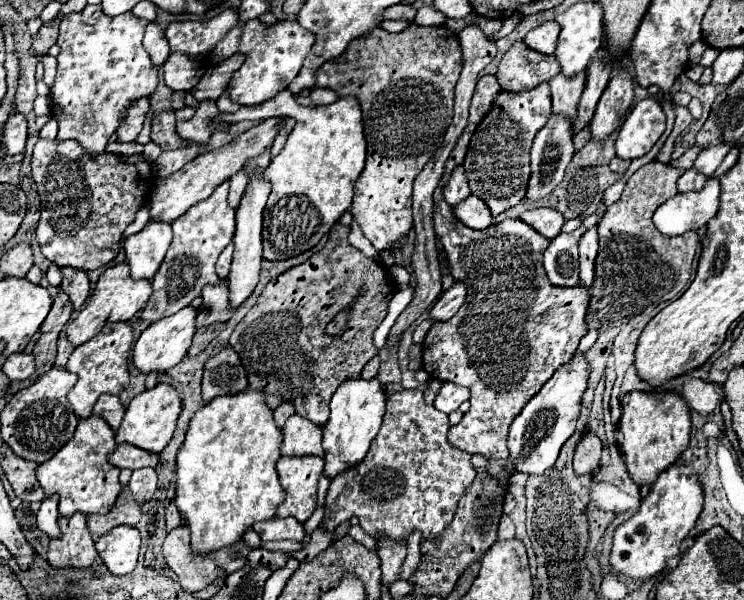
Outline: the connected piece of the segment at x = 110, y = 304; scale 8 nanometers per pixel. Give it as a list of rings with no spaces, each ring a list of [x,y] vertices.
[[[125,262],[109,266],[97,280],[95,290],[91,294],[91,300],[85,304],[85,308],[79,312],[79,316],[69,324],[67,328],[67,338],[79,346],[87,340],[91,340],[93,336],[97,336],[101,332],[101,328],[107,322],[119,322],[119,320],[131,320],[139,310],[145,308],[149,296],[151,296],[153,288],[149,280],[133,280],[129,274],[129,266]]]

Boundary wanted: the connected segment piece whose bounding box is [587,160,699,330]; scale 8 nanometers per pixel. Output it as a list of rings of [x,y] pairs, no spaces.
[[[657,160],[641,166],[625,184],[625,190],[621,194],[621,198],[611,204],[605,214],[603,220],[597,224],[597,232],[599,232],[599,256],[595,260],[595,280],[593,286],[589,288],[591,292],[591,300],[589,300],[589,308],[587,308],[587,326],[589,328],[611,328],[617,326],[621,322],[631,320],[633,316],[641,314],[645,308],[649,306],[657,306],[661,302],[671,302],[675,296],[681,296],[689,284],[689,276],[691,276],[693,258],[697,252],[697,232],[687,232],[683,236],[663,236],[651,216],[653,212],[671,196],[677,194],[677,178],[683,174],[685,170],[675,168],[671,164],[661,164]]]

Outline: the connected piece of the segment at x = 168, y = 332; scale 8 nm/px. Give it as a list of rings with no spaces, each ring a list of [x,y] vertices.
[[[187,306],[187,308],[179,310],[177,314],[163,318],[159,322],[153,322],[147,330],[143,330],[143,334],[139,336],[139,340],[133,346],[135,368],[141,374],[149,374],[149,372],[165,372],[165,370],[173,368],[175,364],[179,364],[191,346],[191,336],[195,334],[195,316],[197,316],[197,310]]]

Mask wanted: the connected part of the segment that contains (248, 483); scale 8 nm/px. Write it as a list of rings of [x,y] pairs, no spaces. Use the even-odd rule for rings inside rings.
[[[251,388],[233,396],[219,396],[191,418],[185,442],[177,454],[175,506],[191,530],[191,548],[195,554],[207,556],[219,548],[237,544],[255,522],[275,518],[277,506],[285,500],[275,470],[275,462],[281,456],[281,442],[283,436],[273,422],[273,412],[265,406],[265,394]]]

